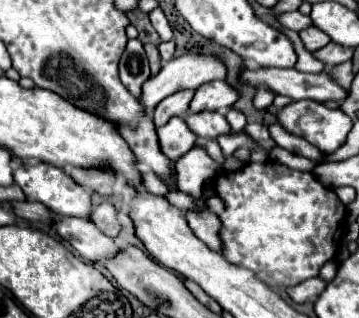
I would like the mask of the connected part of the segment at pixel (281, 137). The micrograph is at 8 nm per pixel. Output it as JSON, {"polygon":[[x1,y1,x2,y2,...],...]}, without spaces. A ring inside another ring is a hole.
{"polygon":[[272,123,270,125,270,135,276,141,276,145,280,145,280,147,296,153,296,155,302,155,302,157,308,157,308,159,314,159,314,161,322,159,322,153,314,145,310,145,308,141,304,141,304,139,296,137,296,135,292,135,288,131,284,131,280,127,280,123]]}

